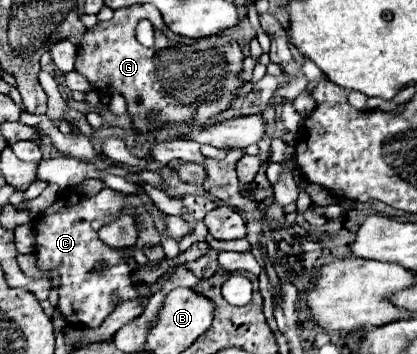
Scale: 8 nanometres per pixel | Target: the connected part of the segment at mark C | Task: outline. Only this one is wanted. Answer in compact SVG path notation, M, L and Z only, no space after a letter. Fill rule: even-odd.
M140 184L136 188L138 188L136 194L122 194L112 188L102 188L96 196L80 196L78 192L66 192L66 194L62 192L60 198L52 204L52 208L40 214L36 220L40 224L40 226L34 226L38 268L42 270L58 268L60 272L58 308L70 324L82 322L84 326L100 326L116 306L112 300L118 300L118 304L122 304L124 300L138 298L138 292L128 272L126 256L132 256L136 250L146 252L148 248L160 246L162 234L154 226L154 218L148 212L148 208L154 206L150 196L144 192ZM128 206L134 208L136 212L132 214L138 226L136 244L128 248L110 248L98 238L98 234L92 230L90 224L94 220L110 224L118 216L122 216Z

